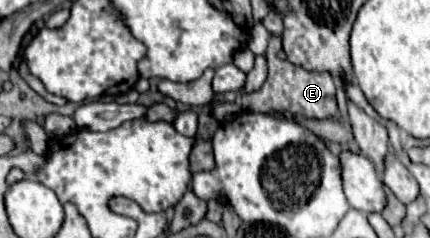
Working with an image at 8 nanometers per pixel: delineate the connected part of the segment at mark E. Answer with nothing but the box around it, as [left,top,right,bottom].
[242,36,338,118]

